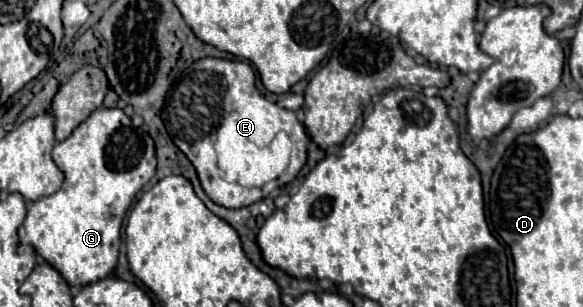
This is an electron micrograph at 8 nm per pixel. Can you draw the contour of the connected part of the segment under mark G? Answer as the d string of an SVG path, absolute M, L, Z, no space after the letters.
M101 107L93 111L65 141L57 143L53 149L53 161L65 173L63 181L63 199L57 193L41 197L27 207L27 217L19 227L21 247L33 245L35 251L53 265L69 285L89 285L99 279L105 279L113 273L119 257L121 247L121 225L125 219L127 209L131 207L135 195L143 189L143 185L155 175L157 159L155 159L155 145L149 133L135 129L131 119L125 115L123 109L107 109Z

